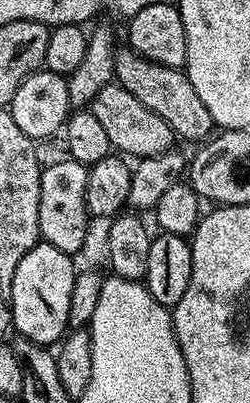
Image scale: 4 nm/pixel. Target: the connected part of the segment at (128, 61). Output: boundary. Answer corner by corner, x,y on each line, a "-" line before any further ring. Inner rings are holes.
119,48
115,52
115,82
133,92
133,96
137,96
137,100
141,100
141,104
145,104
149,112
157,112
157,116
161,116
161,120
169,124
176,139
183,141
184,138
187,142
199,144
212,137
213,123
209,108
201,104
201,96
197,96
193,84
182,69
161,66
141,57
135,50

